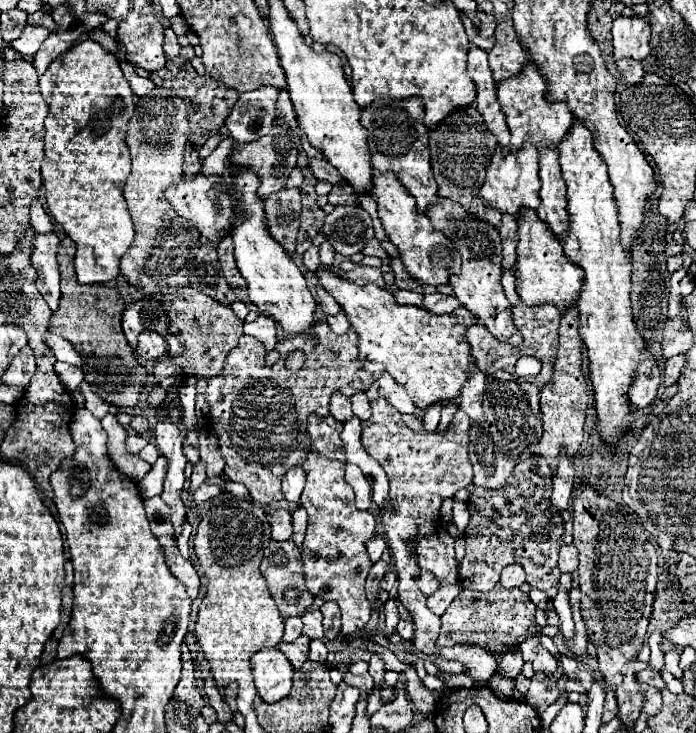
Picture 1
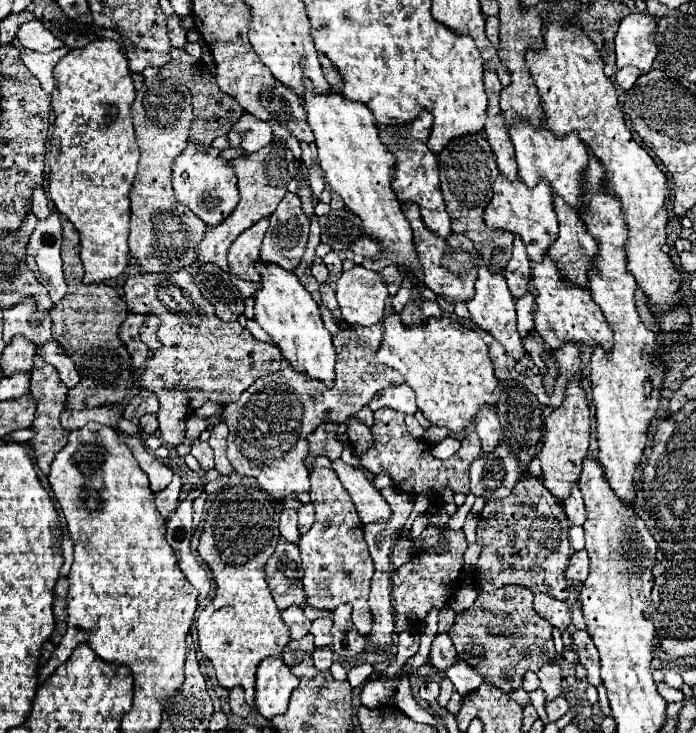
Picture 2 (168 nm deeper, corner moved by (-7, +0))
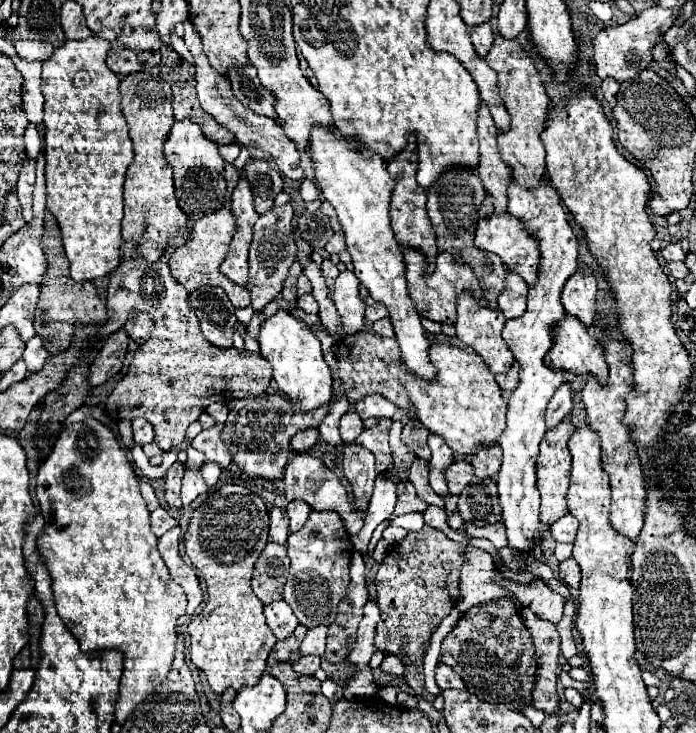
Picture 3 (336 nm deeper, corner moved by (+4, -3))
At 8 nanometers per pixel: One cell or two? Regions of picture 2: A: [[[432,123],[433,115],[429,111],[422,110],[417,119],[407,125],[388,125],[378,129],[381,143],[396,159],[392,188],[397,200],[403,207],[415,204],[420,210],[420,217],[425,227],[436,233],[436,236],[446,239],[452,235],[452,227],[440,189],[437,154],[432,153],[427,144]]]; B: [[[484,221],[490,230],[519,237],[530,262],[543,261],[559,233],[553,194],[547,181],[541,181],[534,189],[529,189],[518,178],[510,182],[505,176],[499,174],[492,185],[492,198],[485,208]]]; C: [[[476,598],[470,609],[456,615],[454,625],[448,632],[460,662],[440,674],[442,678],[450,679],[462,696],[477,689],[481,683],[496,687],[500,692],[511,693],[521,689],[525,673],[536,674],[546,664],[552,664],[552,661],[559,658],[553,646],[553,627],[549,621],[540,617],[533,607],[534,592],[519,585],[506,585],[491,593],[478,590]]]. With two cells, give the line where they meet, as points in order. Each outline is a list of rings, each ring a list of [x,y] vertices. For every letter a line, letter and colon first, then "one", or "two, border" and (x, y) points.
A: one
B: one
C: two, border (460, 660), (464, 660), (484, 682)

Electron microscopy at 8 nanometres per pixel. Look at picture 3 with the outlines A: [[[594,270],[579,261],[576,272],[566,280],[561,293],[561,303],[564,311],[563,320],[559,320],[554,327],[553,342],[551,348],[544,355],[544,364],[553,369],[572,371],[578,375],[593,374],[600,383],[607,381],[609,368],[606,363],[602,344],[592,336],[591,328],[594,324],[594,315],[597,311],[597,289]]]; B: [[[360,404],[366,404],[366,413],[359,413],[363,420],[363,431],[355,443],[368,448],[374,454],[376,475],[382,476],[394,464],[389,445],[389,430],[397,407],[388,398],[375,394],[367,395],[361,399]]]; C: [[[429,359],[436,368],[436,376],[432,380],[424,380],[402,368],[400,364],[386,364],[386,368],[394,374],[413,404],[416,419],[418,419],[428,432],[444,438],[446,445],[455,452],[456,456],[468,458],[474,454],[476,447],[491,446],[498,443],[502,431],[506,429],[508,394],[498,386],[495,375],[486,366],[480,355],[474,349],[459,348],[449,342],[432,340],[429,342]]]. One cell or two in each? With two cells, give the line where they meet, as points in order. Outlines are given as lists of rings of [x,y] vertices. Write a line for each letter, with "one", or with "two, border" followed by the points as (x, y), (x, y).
A: two, border (567, 313), (573, 314), (590, 328)
B: two, border (390, 419), (384, 416), (372, 416), (363, 421)
C: one

